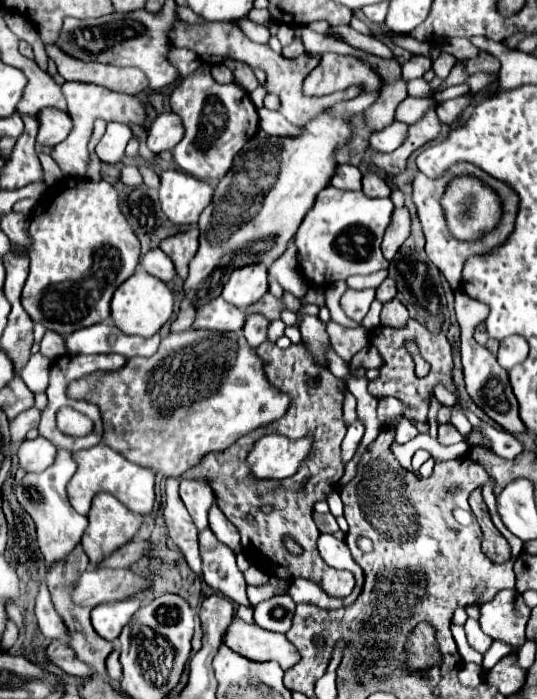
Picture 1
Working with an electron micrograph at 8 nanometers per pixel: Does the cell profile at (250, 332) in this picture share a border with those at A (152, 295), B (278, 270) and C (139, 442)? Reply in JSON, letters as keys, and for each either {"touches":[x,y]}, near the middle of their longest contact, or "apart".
{"A":"apart","B":"apart","C":{"touches":[246,341]}}

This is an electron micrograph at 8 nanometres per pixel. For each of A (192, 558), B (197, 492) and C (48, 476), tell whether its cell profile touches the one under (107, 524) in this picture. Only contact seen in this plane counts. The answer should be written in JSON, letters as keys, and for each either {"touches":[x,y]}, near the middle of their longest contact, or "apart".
{"A":"apart","B":"apart","C":{"touches":[85,528]}}

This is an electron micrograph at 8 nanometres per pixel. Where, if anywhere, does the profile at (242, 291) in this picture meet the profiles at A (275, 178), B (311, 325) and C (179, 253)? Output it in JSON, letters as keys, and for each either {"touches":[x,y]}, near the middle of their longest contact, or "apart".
{"A":{"touches":[238,268]},"B":"apart","C":"apart"}

